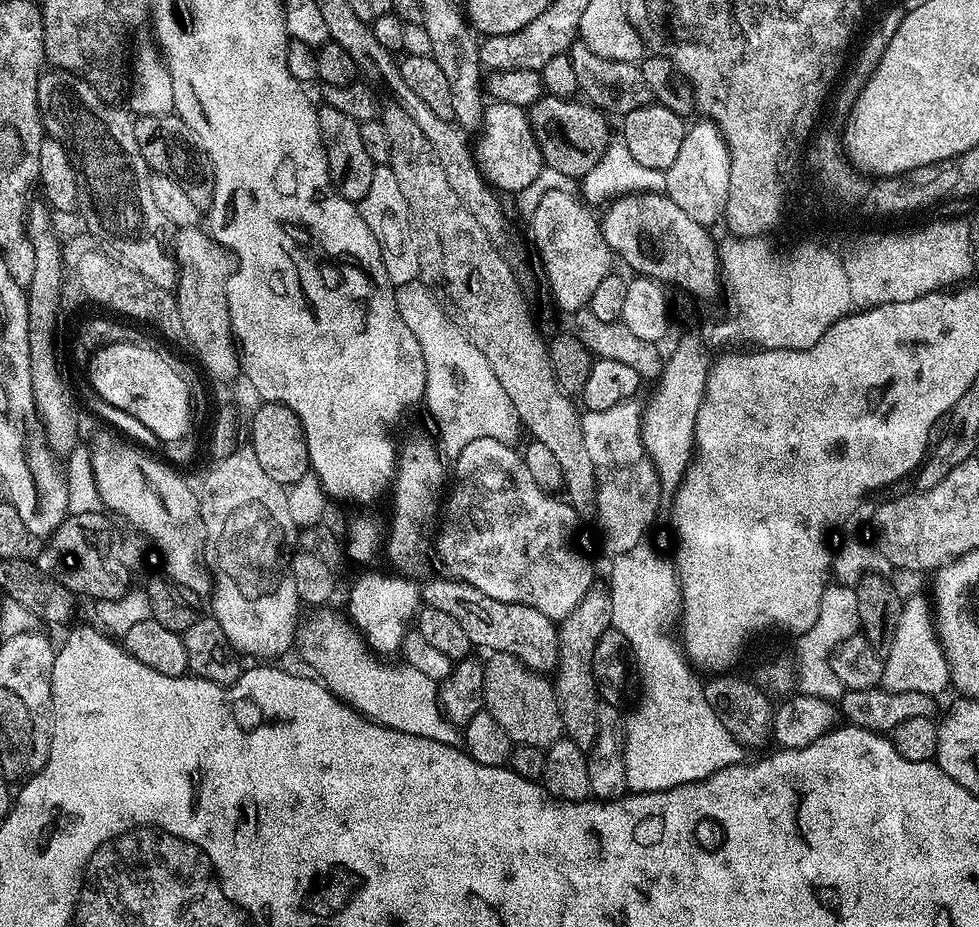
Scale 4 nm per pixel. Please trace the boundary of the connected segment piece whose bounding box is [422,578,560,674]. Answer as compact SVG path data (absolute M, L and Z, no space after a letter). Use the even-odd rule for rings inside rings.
M443 579L432 580L425 588L422 588L423 603L434 610L442 610L445 614L451 614L460 623L462 630L470 634L470 642L473 646L477 649L488 648L489 653L508 652L514 658L521 660L532 672L548 674L555 669L560 658L560 633L557 621L542 614L542 610L534 610L534 606L498 602L498 598L490 598L490 594L482 594L480 590L461 580Z

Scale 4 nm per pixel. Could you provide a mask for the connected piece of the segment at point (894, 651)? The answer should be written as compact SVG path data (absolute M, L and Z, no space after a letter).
M924 596L907 597L900 611L898 626L890 650L883 657L883 687L889 692L921 692L939 697L939 692L949 687L950 665L948 654L938 635L938 624L934 619L934 608Z

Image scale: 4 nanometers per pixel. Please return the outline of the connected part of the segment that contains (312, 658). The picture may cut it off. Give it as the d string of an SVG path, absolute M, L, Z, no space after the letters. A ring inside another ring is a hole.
M328 628L313 644L304 648L305 662L313 668L311 671L328 691L373 724L393 728L402 734L455 745L458 728L444 717L437 681L413 666L382 668L369 654L365 643L355 633L349 632L342 628Z

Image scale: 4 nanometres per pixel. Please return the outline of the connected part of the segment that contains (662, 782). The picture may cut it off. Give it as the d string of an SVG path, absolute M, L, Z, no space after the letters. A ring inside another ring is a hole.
M674 639L671 644L664 644L664 648L660 648L660 656L648 656L648 660L640 660L636 663L636 670L638 673L639 683L644 684L644 701L640 704L640 709L633 714L632 717L627 717L626 731L624 733L624 761L626 762L626 782L629 789L633 793L637 792L665 792L671 788L677 788L683 784L693 784L699 780L705 780L710 774L714 774L723 768L729 768L732 765L739 765L745 759L744 752L746 752L745 745L741 744L730 734L730 730L726 730L726 726L722 726L722 722L718 722L718 714L714 714L714 710L710 710L710 702L706 702L704 697L704 685L701 677L696 677L693 665L680 664L680 657L685 653L676 656L676 651L681 649L681 645Z

